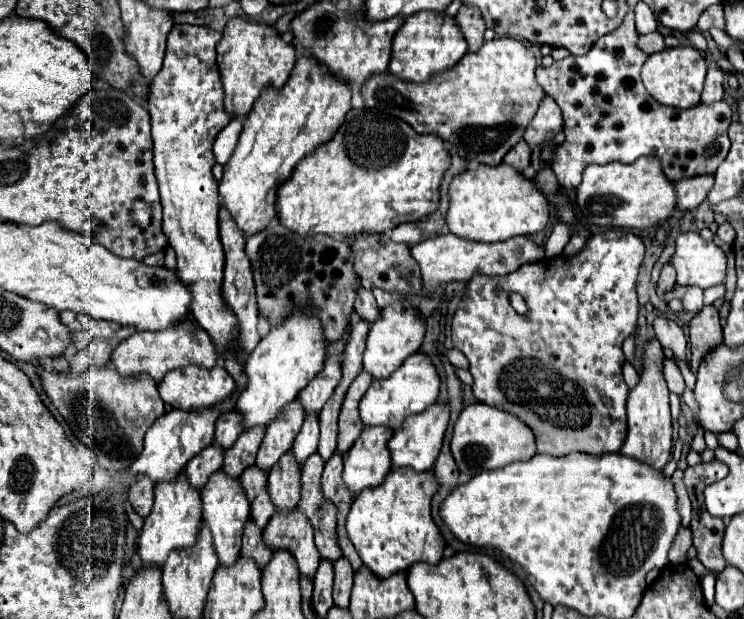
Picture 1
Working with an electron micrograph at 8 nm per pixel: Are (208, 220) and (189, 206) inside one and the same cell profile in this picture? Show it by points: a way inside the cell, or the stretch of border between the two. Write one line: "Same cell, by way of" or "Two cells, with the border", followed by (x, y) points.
Same cell, by way of (194, 201)

